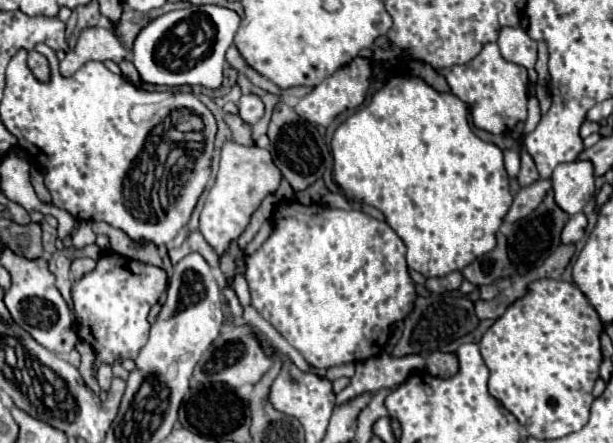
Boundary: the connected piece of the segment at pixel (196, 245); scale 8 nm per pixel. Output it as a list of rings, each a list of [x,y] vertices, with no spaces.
[[[200,231],[188,235],[188,239],[184,241],[184,245],[182,245],[180,249],[174,249],[174,251],[172,251],[170,259],[172,259],[172,263],[176,263],[176,261],[180,261],[182,257],[186,257],[188,253],[200,253],[200,255],[208,261],[210,267],[218,267],[218,263],[220,263],[218,253],[206,243],[206,239],[202,239],[202,233],[200,233]]]

